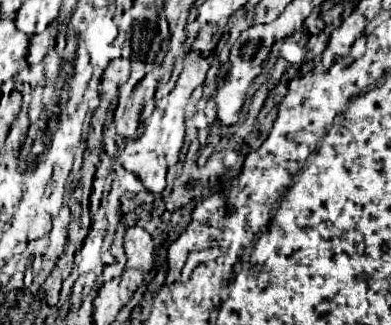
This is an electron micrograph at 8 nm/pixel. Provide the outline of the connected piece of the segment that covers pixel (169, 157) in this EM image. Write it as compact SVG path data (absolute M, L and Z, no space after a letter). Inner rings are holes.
M188 57L186 61L196 61L196 73L192 71L194 67L186 67L182 71L182 75L178 77L178 83L176 87L172 89L170 95L162 97L158 103L156 103L156 109L154 113L146 119L146 131L142 137L138 139L130 139L126 143L126 147L122 149L122 153L118 155L118 163L124 165L124 169L136 173L140 177L140 181L144 183L144 187L152 193L160 193L164 191L166 187L166 173L168 165L176 165L178 159L180 159L180 149L184 145L184 107L188 103L188 97L192 95L192 91L202 85L202 73L198 73L200 69L204 71L206 69L206 59L200 59L200 57ZM190 75L196 75L196 77L190 77Z

